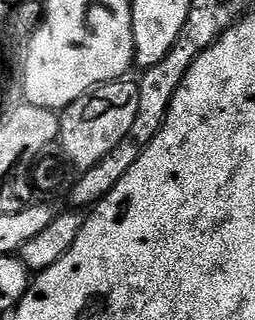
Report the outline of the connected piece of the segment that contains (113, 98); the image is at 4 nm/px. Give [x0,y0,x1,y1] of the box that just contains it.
[58,79,138,170]

